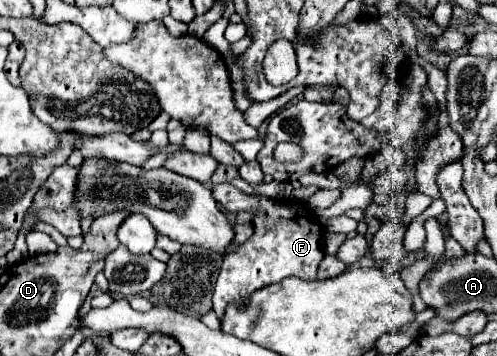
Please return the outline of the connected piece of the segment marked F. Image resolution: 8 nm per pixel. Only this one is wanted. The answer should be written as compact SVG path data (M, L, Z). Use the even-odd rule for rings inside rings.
M228 183L212 187L212 193L214 193L214 199L226 211L254 213L254 219L252 219L254 235L240 245L238 253L224 257L224 263L216 281L214 297L212 297L214 313L218 319L224 317L224 311L230 303L234 303L236 307L242 307L254 291L268 287L272 283L278 283L286 277L298 277L304 281L316 279L318 263L324 257L322 227L310 209L306 209L302 203L296 203L296 201L276 201L268 197L246 195Z

